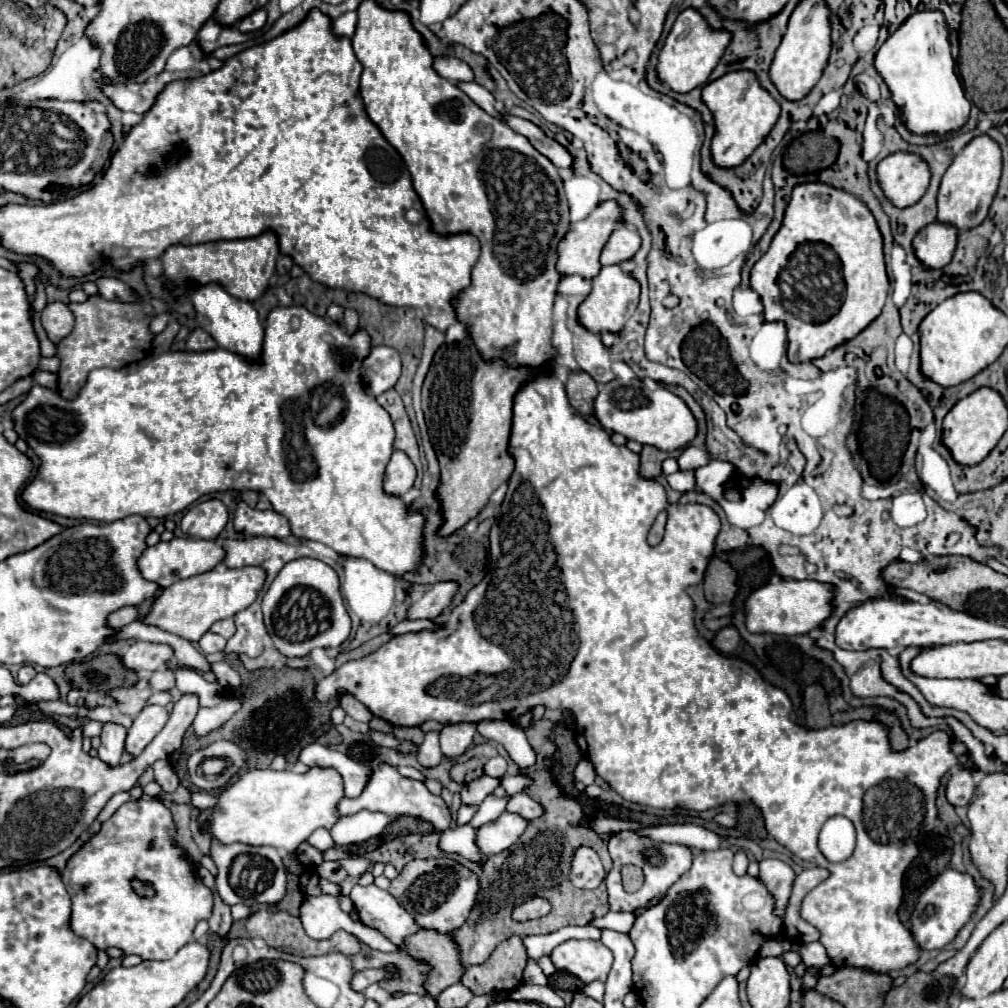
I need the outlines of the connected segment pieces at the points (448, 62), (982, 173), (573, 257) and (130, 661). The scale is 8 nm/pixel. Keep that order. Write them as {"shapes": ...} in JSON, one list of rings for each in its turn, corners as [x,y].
{"shapes":[[[[455,56],[435,58],[433,68],[437,70],[437,74],[441,74],[445,80],[451,80],[453,84],[473,82],[473,70],[469,68],[469,64],[465,64],[463,60],[459,60]]],[[[987,134],[975,136],[947,168],[937,194],[937,220],[953,224],[957,230],[967,230],[981,224],[989,212],[997,184],[1001,178],[1001,148]]],[[[607,200],[599,204],[585,220],[573,224],[565,240],[559,244],[559,260],[557,260],[559,274],[581,274],[583,278],[595,278],[601,270],[599,256],[601,256],[603,244],[607,244],[615,226],[621,224],[621,216],[623,216],[623,208],[617,204],[617,200]]],[[[135,642],[121,656],[123,664],[131,670],[163,670],[171,658],[171,646],[153,642]]]]}

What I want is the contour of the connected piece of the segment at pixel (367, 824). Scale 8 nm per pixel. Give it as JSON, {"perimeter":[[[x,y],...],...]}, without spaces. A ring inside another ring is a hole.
{"perimeter":[[[361,810],[353,816],[341,818],[331,828],[331,836],[333,836],[335,844],[339,844],[339,846],[357,844],[357,842],[365,842],[369,838],[379,836],[387,828],[389,822],[393,822],[393,818],[389,818],[387,814],[373,814],[373,812]]]}

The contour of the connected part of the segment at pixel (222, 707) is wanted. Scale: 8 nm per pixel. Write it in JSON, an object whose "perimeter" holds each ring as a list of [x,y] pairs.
{"perimeter":[[[225,696],[221,704],[213,708],[201,708],[195,716],[193,728],[197,736],[207,736],[209,732],[221,728],[239,710],[239,700],[235,696]]]}

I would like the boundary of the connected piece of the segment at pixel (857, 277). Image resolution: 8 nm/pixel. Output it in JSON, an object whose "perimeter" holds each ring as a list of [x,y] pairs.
{"perimeter":[[[821,180],[795,184],[779,232],[769,250],[751,270],[751,288],[759,292],[763,300],[765,320],[783,320],[787,324],[789,360],[805,362],[821,358],[827,350],[857,336],[883,310],[889,292],[889,278],[885,274],[883,238],[875,216],[863,200]]]}

